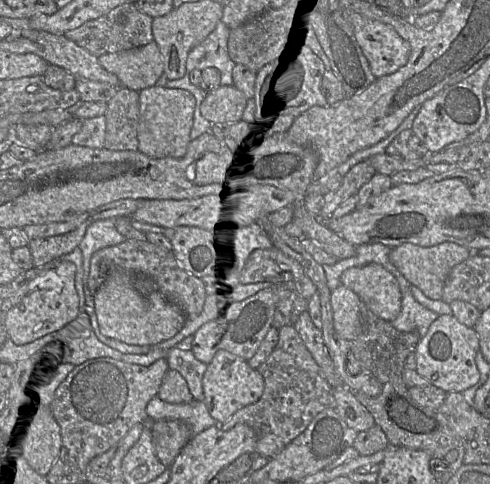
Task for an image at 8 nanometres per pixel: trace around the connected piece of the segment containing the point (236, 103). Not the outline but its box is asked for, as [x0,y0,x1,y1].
[200,85,247,125]

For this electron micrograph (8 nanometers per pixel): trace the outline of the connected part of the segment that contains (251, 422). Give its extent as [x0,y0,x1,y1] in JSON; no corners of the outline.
[219,324,335,458]

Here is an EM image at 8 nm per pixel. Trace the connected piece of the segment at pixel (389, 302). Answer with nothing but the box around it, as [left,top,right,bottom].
[340,264,401,322]

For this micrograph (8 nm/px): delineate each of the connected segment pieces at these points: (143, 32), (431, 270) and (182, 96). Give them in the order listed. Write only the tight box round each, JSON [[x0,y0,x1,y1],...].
[[64,3,154,57],[389,242,474,300],[138,85,195,158]]

